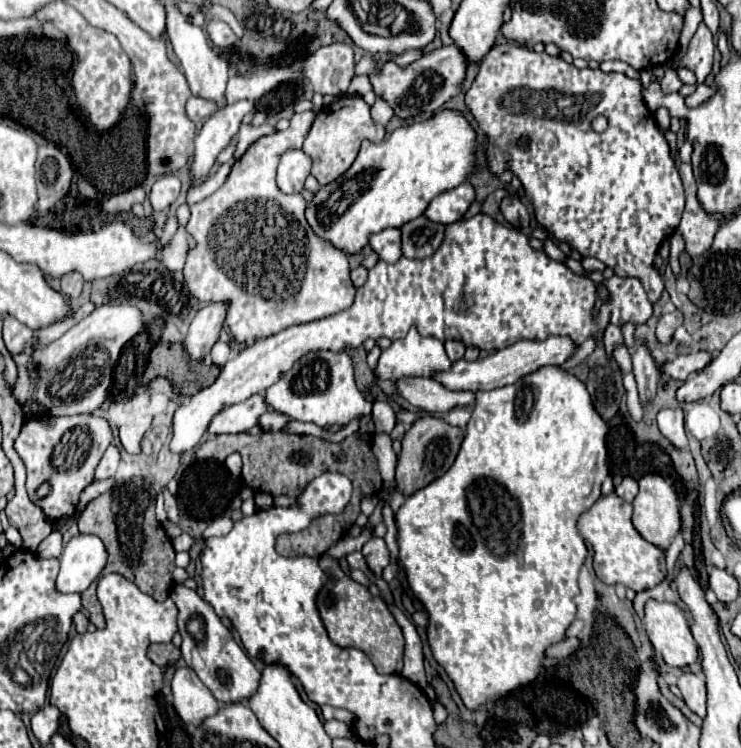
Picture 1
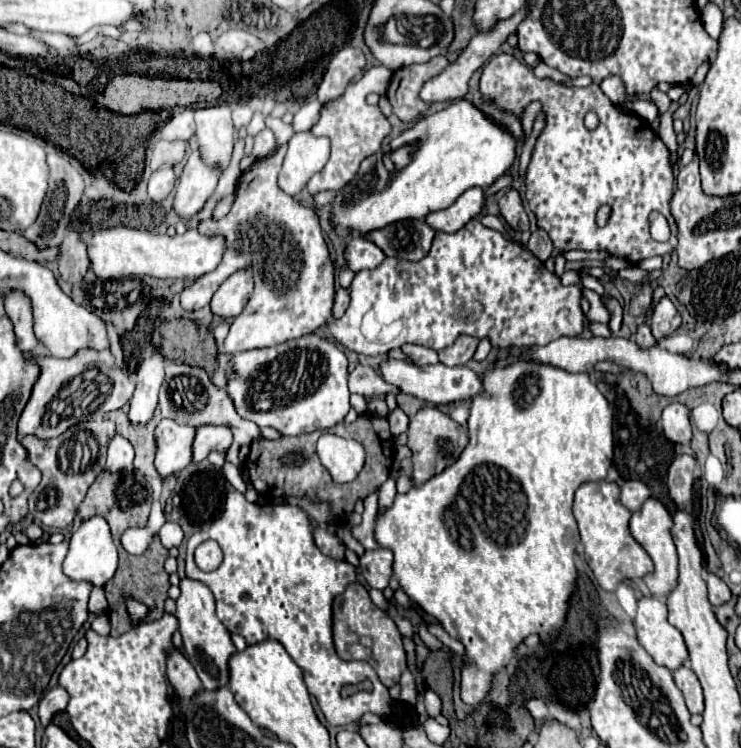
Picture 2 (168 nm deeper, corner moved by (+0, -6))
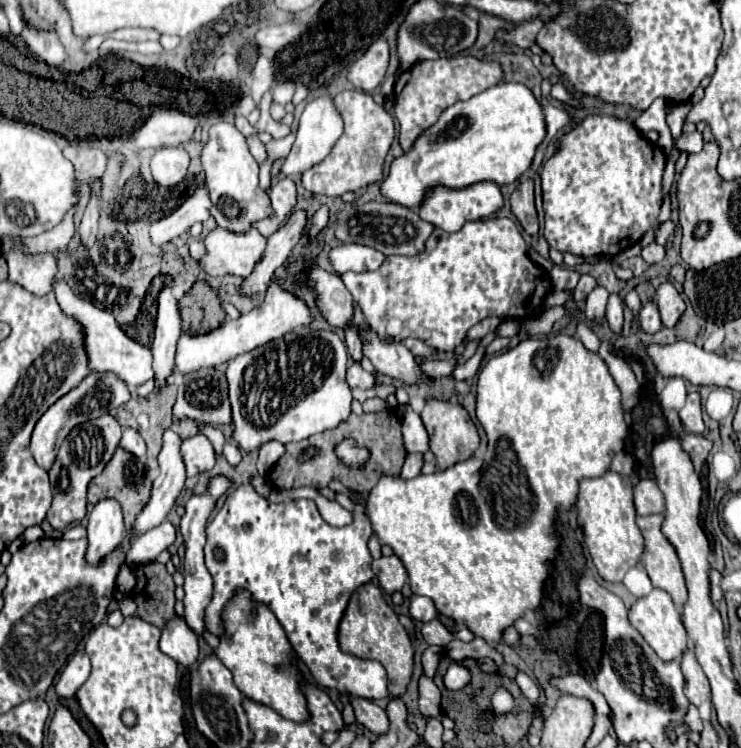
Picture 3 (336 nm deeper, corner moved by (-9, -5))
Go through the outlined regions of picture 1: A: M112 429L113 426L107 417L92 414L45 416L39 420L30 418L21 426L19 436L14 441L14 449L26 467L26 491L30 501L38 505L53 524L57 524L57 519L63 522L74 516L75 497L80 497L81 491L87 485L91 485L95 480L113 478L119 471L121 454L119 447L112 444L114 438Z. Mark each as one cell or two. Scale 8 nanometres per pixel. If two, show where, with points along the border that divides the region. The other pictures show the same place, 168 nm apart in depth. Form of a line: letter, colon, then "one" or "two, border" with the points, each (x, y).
A: two, border (111, 444), (104, 450), (96, 464), (93, 474), (94, 480)

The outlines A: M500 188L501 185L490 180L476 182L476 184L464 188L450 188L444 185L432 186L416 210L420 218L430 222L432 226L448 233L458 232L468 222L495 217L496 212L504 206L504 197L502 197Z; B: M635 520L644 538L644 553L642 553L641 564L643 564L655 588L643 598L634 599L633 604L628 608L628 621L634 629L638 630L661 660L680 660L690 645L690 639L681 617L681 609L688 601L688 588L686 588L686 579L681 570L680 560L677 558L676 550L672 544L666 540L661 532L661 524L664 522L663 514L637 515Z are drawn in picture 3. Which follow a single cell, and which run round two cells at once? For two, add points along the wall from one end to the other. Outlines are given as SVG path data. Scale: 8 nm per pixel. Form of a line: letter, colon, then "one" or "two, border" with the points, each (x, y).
A: one
B: two, border (655, 587), (662, 589), (680, 610)

